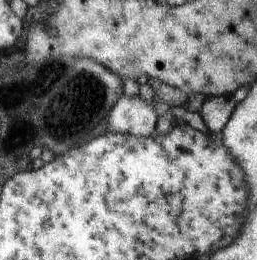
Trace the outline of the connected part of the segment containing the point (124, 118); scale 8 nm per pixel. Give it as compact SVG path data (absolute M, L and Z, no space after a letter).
M140 95L119 97L109 112L109 130L115 133L131 133L135 137L147 137L155 130L157 120L152 102Z

